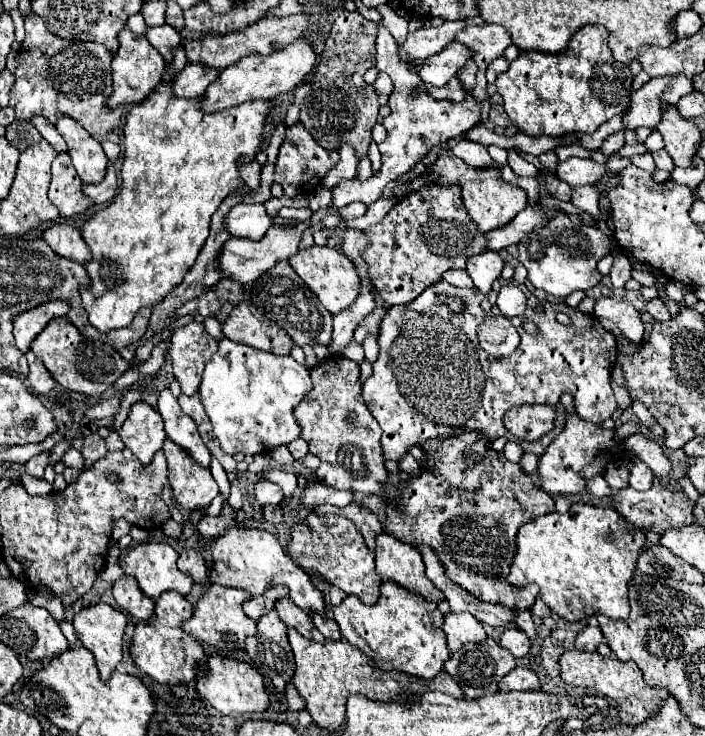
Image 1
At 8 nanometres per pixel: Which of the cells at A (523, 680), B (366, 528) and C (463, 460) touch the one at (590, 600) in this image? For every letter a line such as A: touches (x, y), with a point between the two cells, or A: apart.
A: apart
B: apart
C: touches (516, 552)

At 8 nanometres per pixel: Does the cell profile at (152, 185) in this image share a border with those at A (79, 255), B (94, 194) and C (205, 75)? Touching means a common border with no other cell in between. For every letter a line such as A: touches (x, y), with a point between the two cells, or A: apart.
A: touches (85, 244)
B: touches (112, 198)
C: touches (180, 96)

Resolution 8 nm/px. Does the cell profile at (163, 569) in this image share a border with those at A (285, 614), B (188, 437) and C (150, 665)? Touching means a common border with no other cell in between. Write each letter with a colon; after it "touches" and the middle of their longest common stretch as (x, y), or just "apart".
A: apart
B: apart
C: touches (171, 590)

